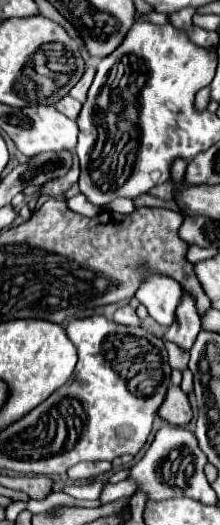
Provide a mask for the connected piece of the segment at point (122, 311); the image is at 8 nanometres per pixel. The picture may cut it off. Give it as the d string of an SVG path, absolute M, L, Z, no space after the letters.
M128 304L120 306L116 312L114 312L114 322L118 324L124 324L124 326L142 326L142 320L138 318L136 310Z

